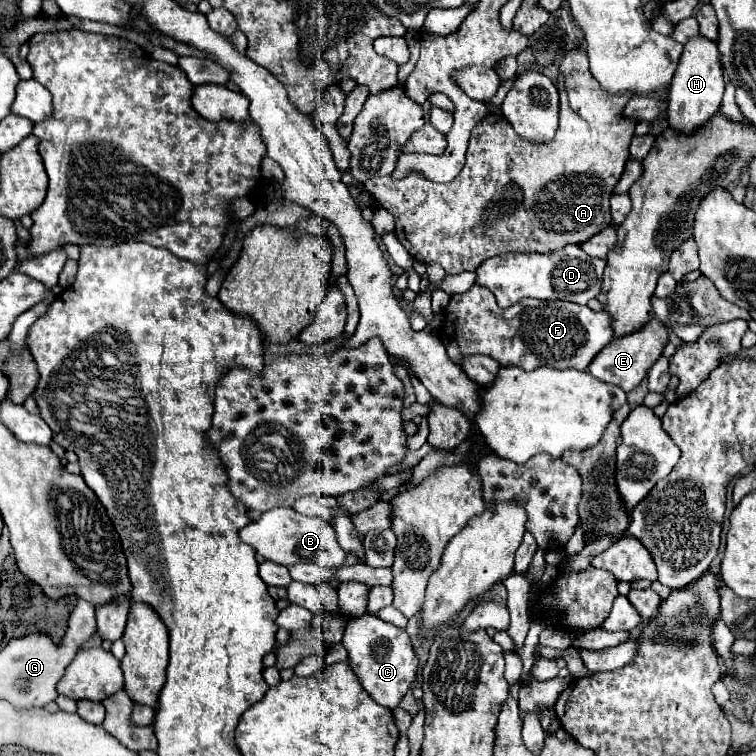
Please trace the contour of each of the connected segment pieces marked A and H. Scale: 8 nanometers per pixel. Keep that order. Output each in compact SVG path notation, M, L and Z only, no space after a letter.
M581 47L569 51L561 61L557 89L561 95L561 127L549 143L539 145L521 139L511 123L497 113L497 117L485 117L471 131L467 163L451 183L429 183L419 175L409 175L401 181L389 175L365 181L365 189L377 203L395 215L395 235L417 261L439 263L445 273L455 275L475 271L485 259L503 253L545 253L569 243L579 245L613 223L609 199L629 159L629 143L637 125L633 119L623 119L623 109L633 93L611 95L605 91L591 75L587 53Z
M701 35L689 39L689 43L685 43L685 51L669 87L669 127L673 127L673 131L681 135L697 133L697 129L705 127L705 123L719 111L723 89L723 67L717 45L709 39L703 39Z

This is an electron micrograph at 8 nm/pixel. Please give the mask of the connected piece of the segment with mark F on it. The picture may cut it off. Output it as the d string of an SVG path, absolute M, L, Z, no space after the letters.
M473 285L461 295L451 295L445 309L443 341L451 361L461 363L463 355L495 355L501 365L517 365L525 371L537 367L577 369L585 371L593 357L613 339L611 319L603 311L593 311L587 305L569 301L521 299L507 309L497 307L493 293Z

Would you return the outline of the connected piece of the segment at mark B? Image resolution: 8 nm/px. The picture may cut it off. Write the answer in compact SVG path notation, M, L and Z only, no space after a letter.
M277 507L261 513L261 517L243 527L239 535L259 555L287 567L295 563L317 563L321 567L339 567L345 561L345 551L337 543L333 527L319 517L301 515L291 507Z

